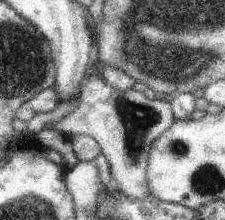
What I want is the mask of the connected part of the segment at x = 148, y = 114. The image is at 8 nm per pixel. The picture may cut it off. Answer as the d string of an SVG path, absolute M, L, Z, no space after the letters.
M89 70L78 95L78 107L56 122L56 128L68 138L77 134L93 137L108 160L110 175L116 188L130 199L146 199L150 195L146 183L147 155L159 135L162 135L175 117L170 103L148 99L137 90L118 91L110 87L96 70Z

